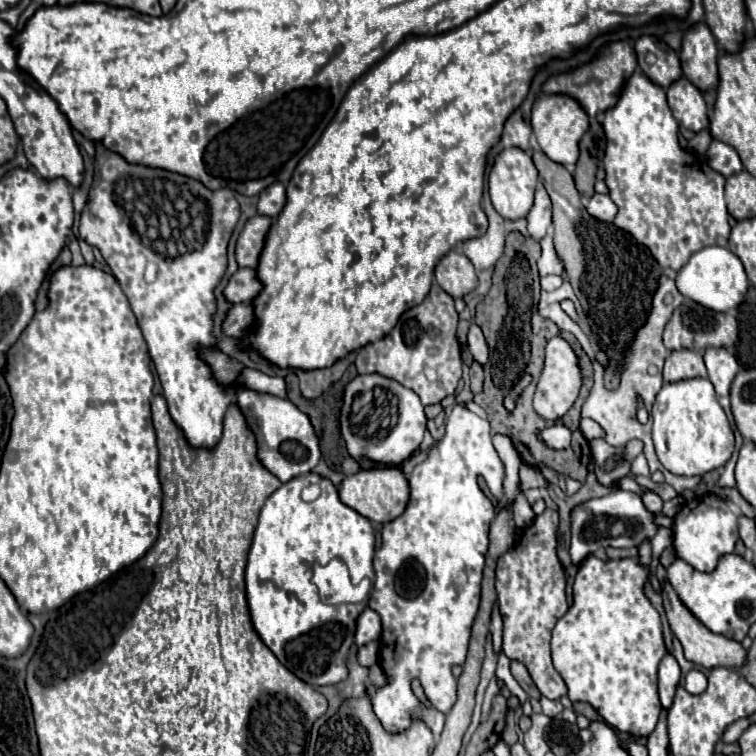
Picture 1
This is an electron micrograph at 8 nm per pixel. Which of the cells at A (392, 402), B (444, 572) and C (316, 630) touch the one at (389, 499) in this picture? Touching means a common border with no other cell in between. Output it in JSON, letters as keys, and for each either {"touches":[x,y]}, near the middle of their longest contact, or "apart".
{"A":{"touches":[388,465]},"B":{"touches":[405,507]},"C":{"touches":[353,508]}}

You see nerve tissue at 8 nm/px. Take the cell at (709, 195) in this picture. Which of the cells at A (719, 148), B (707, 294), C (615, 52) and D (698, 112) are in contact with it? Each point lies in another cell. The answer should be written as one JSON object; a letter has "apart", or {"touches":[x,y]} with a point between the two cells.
{"A":{"touches":[713,168]},"B":{"touches":[699,250]},"C":{"touches":[621,93]},"D":{"touches":[671,110]}}

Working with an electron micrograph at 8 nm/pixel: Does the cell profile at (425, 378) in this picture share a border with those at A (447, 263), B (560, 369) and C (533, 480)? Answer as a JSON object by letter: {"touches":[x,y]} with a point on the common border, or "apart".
{"A":{"touches":[443,289]},"B":"apart","C":"apart"}

